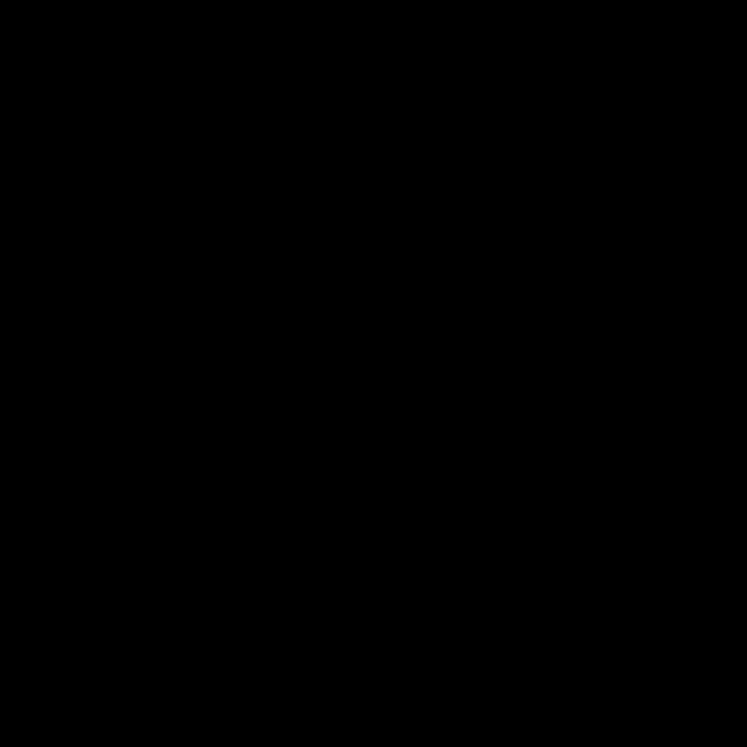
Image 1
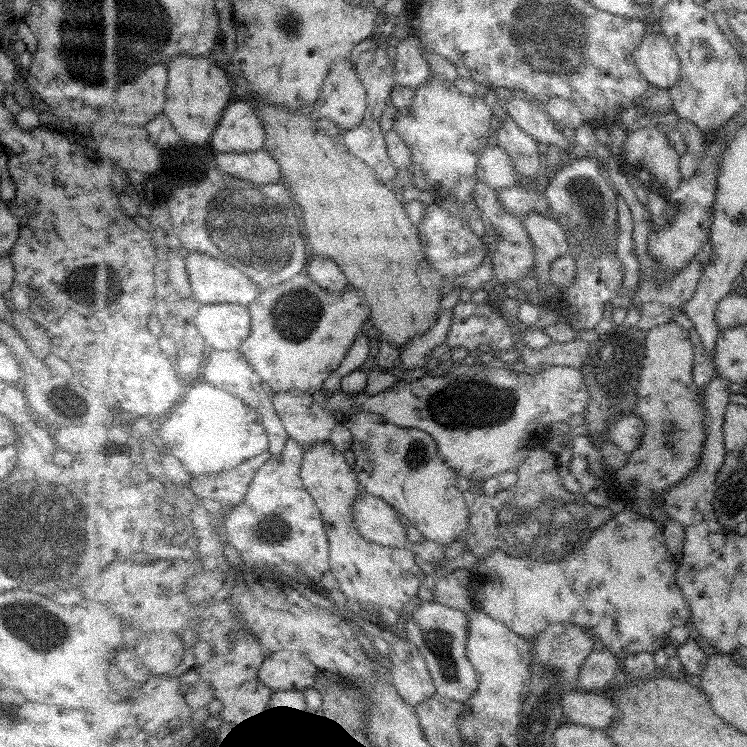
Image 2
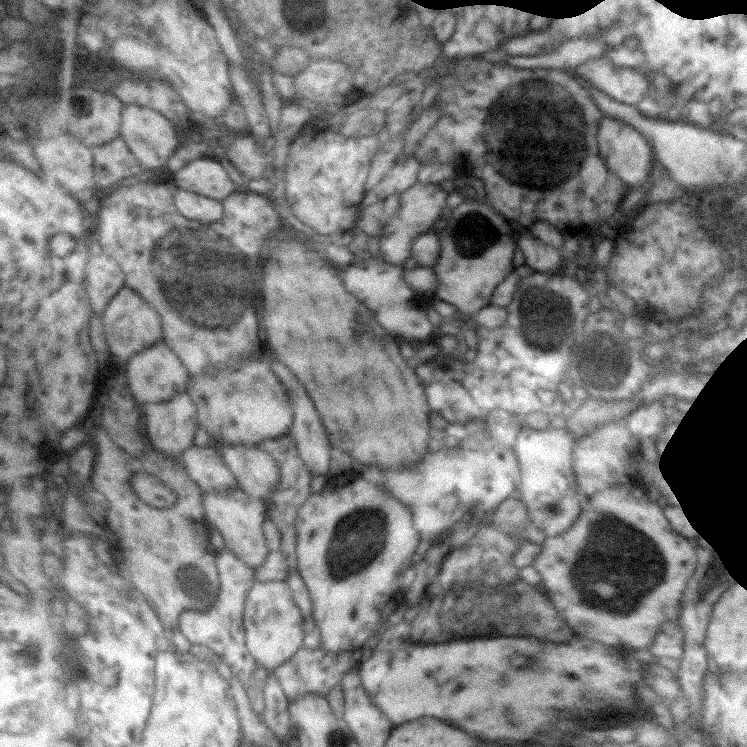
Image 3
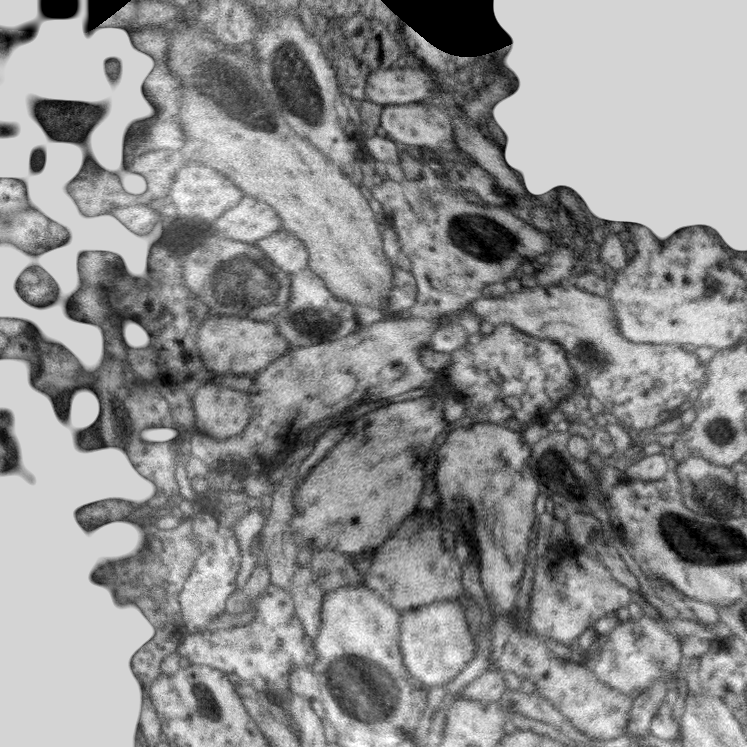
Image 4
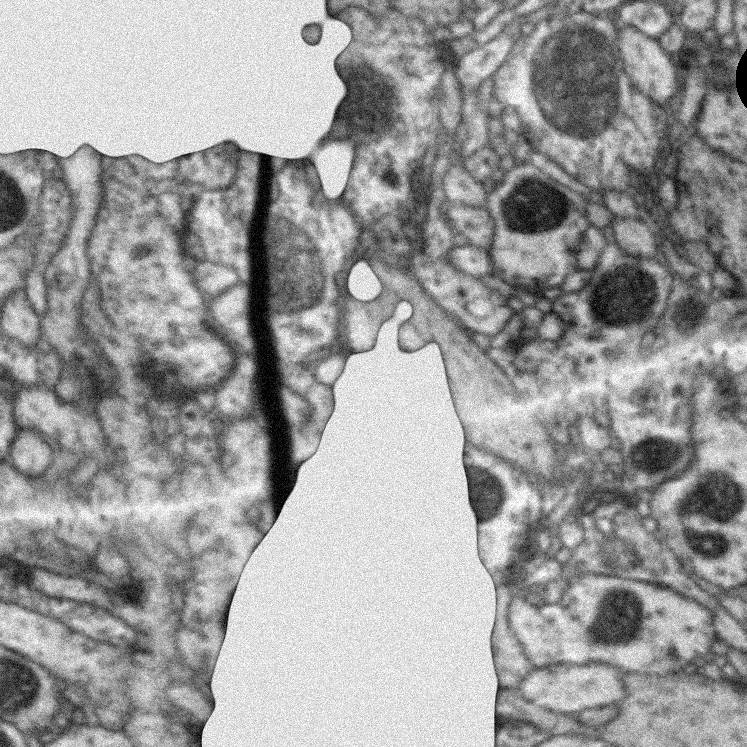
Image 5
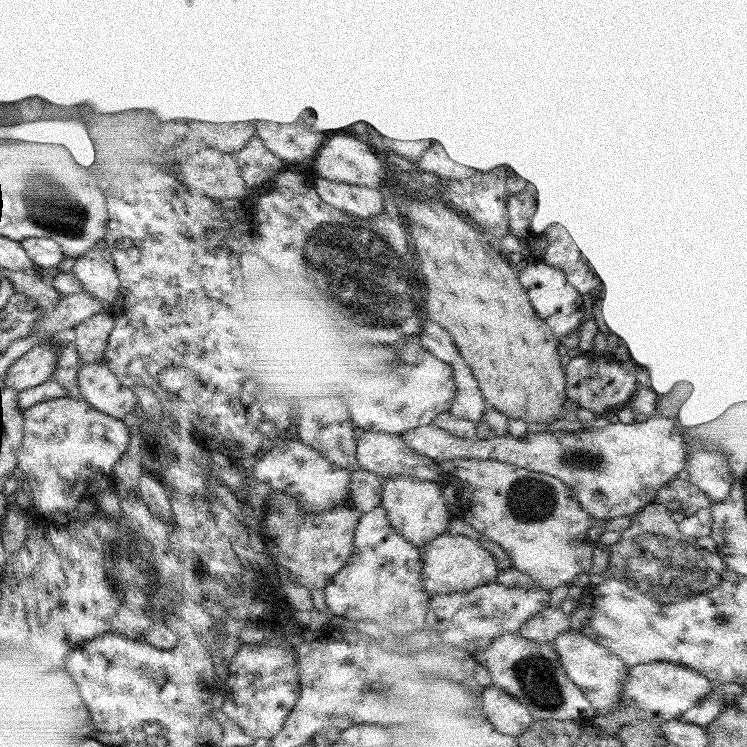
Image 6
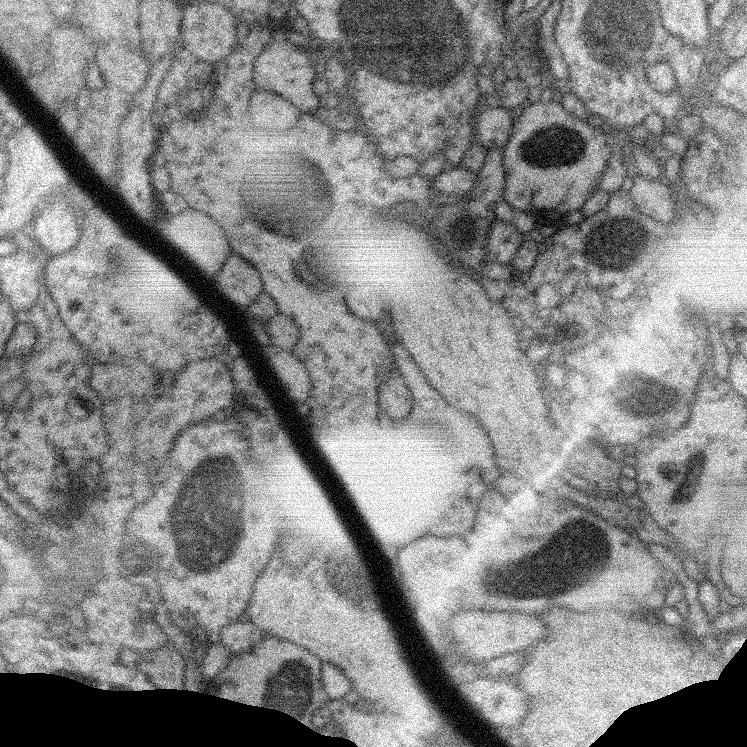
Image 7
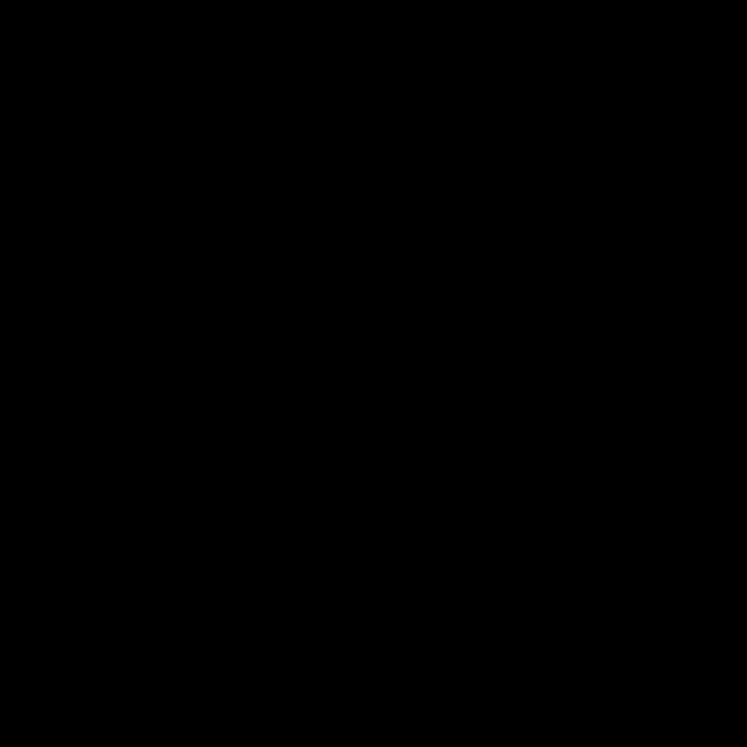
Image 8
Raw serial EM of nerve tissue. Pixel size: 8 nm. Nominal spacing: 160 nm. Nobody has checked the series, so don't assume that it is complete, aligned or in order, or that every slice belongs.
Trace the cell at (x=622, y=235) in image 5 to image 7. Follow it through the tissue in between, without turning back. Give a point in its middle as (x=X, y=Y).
(x=655, y=197)

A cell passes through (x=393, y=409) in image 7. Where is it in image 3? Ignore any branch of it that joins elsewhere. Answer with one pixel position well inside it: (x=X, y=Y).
(x=313, y=442)

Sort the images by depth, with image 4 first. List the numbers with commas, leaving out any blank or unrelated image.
4, 2, 6, 3, 5, 7

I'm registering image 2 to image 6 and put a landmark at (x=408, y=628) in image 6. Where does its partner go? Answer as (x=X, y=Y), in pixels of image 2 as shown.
(x=320, y=571)

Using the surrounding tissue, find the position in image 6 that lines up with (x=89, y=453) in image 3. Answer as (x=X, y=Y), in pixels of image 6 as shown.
(x=255, y=438)

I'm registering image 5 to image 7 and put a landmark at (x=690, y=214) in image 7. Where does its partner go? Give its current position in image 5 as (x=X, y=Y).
(x=694, y=268)

